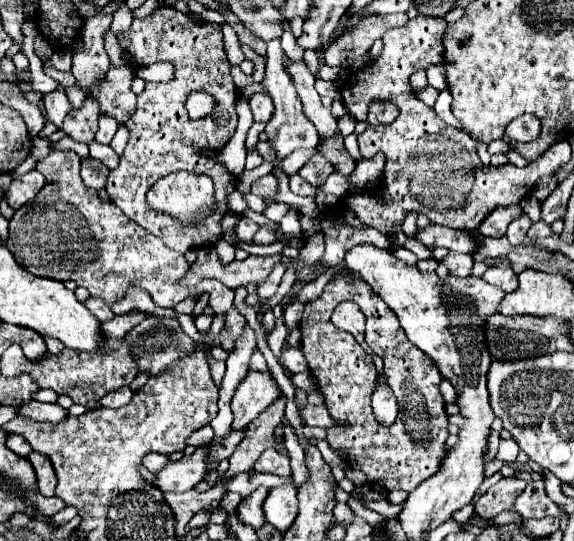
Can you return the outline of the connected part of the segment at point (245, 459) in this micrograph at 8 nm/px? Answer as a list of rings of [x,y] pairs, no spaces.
[[[281,395],[273,405],[269,405],[269,409],[265,409],[265,413],[261,413],[261,417],[257,417],[257,421],[253,421],[253,425],[245,429],[245,437],[237,445],[235,453],[229,457],[231,467],[227,475],[233,477],[241,471],[249,471],[253,467],[253,461],[261,455],[261,451],[267,445],[271,447],[275,445],[273,431],[283,421],[285,403],[287,403],[287,397]]]

